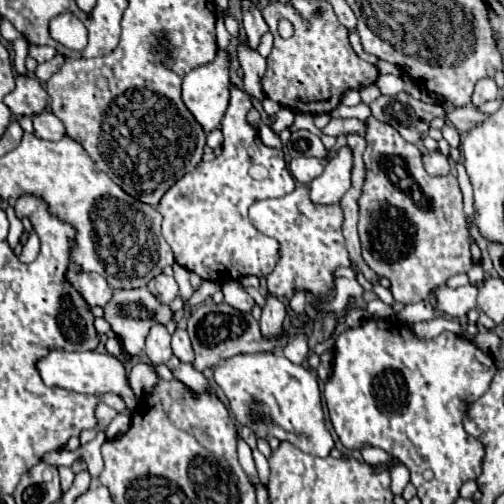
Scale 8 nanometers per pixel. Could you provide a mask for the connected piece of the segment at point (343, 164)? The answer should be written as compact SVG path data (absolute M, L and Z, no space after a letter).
M346 144L338 150L334 158L328 160L324 172L312 180L310 198L316 204L338 204L340 198L348 192L352 182L352 164L354 152Z

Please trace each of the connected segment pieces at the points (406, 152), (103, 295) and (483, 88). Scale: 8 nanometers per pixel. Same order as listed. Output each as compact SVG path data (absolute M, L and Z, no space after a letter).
M368 116L366 118L366 150L364 150L364 164L366 164L366 178L364 178L364 186L362 186L362 194L358 198L358 234L360 234L360 242L362 242L362 258L364 262L368 264L370 270L376 272L378 280L386 278L390 280L390 294L394 296L396 302L402 302L402 304L412 304L412 302L422 302L430 296L432 288L444 284L450 276L454 274L466 274L470 268L472 268L472 254L470 254L470 236L468 236L468 226L466 226L466 214L464 214L464 208L462 208L462 192L460 192L460 186L458 186L458 180L456 176L432 176L426 172L424 168L424 162L422 162L422 152L418 150L418 146L406 142L400 132L396 128L392 128L390 124L386 122L380 122L376 120L374 116Z
M80 270L68 272L68 280L80 288L80 294L84 300L88 300L90 306L106 306L112 298L112 288L100 274L88 274Z
M484 78L484 80L480 80L480 82L476 84L476 88L474 88L472 104L474 104L474 106L480 106L480 104L484 104L484 102L488 102L488 100L494 100L496 96L498 96L498 86L496 86L496 82L490 80L490 78Z

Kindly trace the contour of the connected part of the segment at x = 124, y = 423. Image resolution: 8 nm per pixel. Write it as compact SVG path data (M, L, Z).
M118 414L118 416L116 416L116 420L112 420L112 422L110 422L110 426L106 428L106 436L112 440L112 438L116 438L116 436L122 436L128 428L130 428L130 420L128 420L126 416Z

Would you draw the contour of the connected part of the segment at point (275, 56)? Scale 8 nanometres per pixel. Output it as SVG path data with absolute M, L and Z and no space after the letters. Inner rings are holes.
M270 2L262 8L262 16L274 36L274 48L268 56L268 68L262 78L262 88L268 98L276 100L282 106L290 106L294 112L324 114L332 112L346 90L364 88L376 82L378 68L372 62L366 62L356 56L348 42L348 30L334 18L328 26L314 28L306 18L288 2ZM280 18L288 18L294 24L294 36L284 40L280 38L276 26Z

